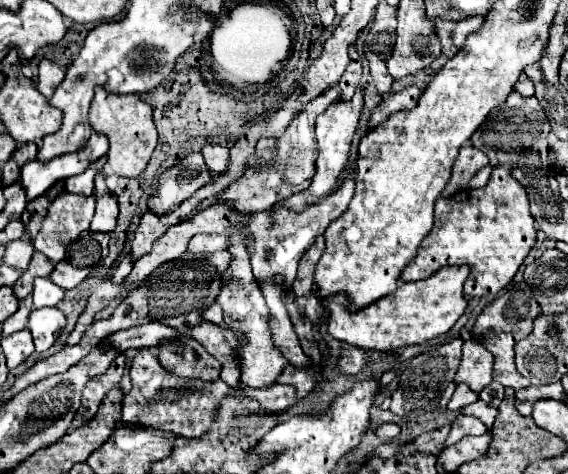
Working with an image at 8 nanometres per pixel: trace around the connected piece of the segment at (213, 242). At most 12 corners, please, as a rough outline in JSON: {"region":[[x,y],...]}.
{"region":[[196,234],[190,252],[216,252],[228,248],[222,234]]}

